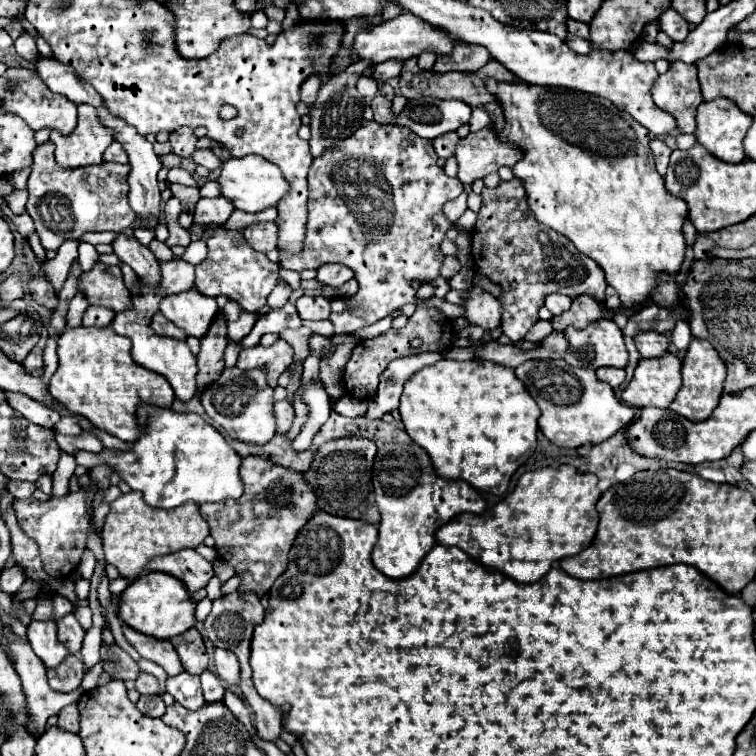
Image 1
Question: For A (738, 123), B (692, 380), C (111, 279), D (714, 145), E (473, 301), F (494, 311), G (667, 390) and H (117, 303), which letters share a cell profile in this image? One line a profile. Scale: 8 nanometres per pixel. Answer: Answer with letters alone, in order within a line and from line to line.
A D
B
C H
E F
G

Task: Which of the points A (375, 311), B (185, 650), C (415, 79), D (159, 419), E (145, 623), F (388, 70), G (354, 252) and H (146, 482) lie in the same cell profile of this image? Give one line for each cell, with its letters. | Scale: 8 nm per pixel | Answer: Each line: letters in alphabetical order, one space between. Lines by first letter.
A G
B
C
D H
E
F

